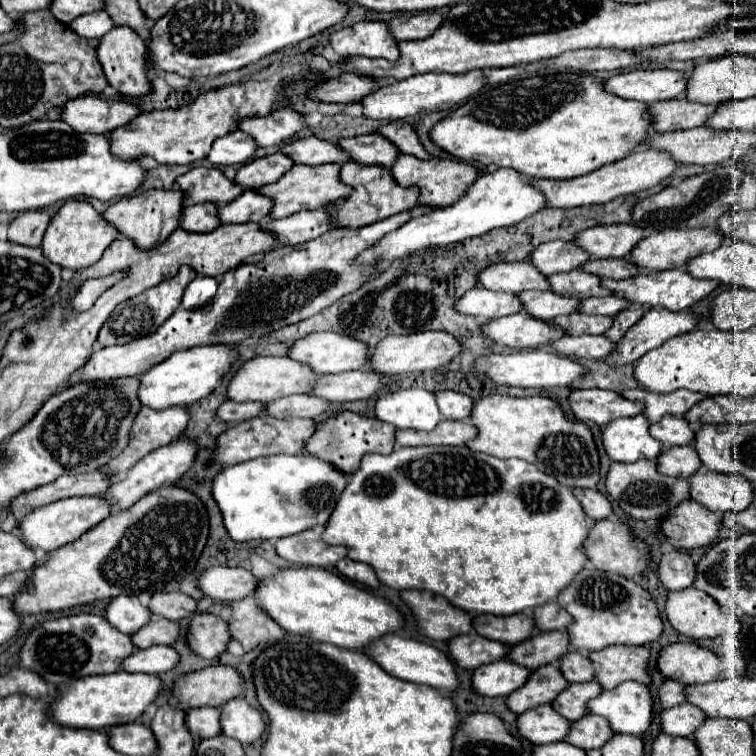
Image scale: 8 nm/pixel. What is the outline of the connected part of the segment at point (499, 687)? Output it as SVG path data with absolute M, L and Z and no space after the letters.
M500 659L494 663L480 665L472 673L472 691L488 697L506 697L528 679L530 669L520 665L512 665L508 659Z

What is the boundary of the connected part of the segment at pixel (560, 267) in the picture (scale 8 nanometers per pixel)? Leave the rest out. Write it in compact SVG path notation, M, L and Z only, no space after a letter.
M548 241L528 255L528 261L544 275L578 269L586 259L588 255L582 249L576 249L572 241Z

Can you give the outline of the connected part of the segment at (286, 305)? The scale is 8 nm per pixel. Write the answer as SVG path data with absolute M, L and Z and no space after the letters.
M416 205L414 209L398 213L396 217L388 217L384 221L376 221L358 229L334 229L324 233L324 237L300 245L280 245L264 253L260 261L254 259L250 263L242 263L238 269L232 269L222 277L216 297L208 305L204 305L204 309L184 311L180 307L156 333L140 337L128 345L104 347L92 353L86 365L76 371L76 377L68 383L68 387L74 387L78 383L136 377L146 373L154 365L166 361L176 351L198 345L226 345L228 333L250 333L252 339L308 319L326 309L328 305L334 305L344 295L354 293L376 273L384 271L382 265L358 263L362 251L374 247L380 237L388 235L390 231L396 231L406 221L430 213L432 209L434 207L428 205Z

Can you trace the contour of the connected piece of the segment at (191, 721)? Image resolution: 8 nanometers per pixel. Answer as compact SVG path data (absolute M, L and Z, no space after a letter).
M198 707L186 709L184 725L194 739L206 739L220 735L220 711L216 707Z

